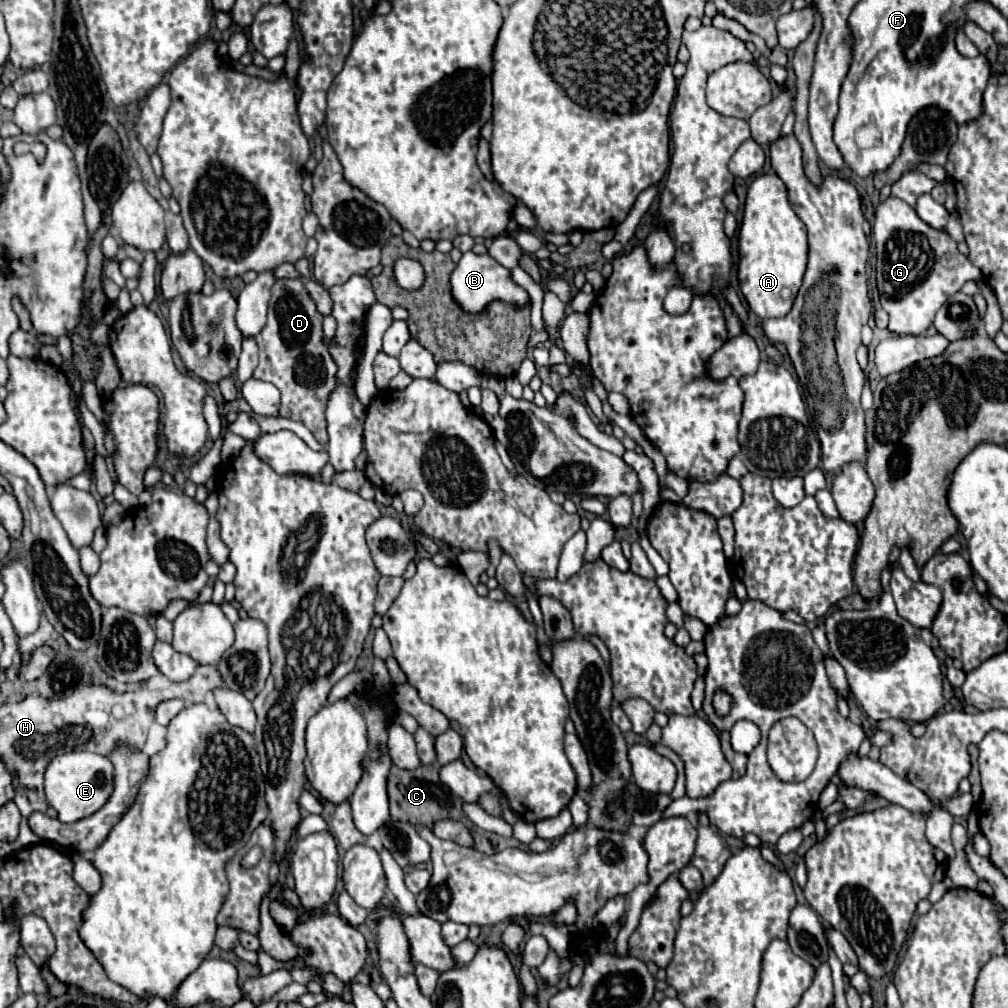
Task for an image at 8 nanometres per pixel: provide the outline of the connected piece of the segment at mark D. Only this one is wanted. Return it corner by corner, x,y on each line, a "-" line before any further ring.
280,279
272,287
268,305
268,321
256,335
260,361
254,371
256,379
270,381
280,391
280,417
304,423
320,445
328,443
326,433
326,401
336,385
336,365
324,347
322,315
314,307
300,279

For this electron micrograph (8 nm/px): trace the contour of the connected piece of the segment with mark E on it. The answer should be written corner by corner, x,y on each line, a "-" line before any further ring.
88,751
58,755
46,767
44,793
50,807
58,811
58,819
62,823
74,823
78,819
84,819
96,813
112,795
112,763
104,755

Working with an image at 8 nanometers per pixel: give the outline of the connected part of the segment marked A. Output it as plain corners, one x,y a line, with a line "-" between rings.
774,173
756,177
748,189
738,231
738,285
748,307
760,319
784,317
792,309
802,285
806,261
806,227
788,203
784,183

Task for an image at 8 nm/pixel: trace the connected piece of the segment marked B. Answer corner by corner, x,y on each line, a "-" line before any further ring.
472,251
464,253
460,263
456,265
456,269
450,275
450,287
452,287
452,295
454,301
462,307
462,311
466,313
482,313
484,307
494,301
508,301
508,303
518,303
524,305
528,303
528,293
518,287
512,279
510,279
510,271
506,267
502,267
500,263
496,263
490,255
476,255

